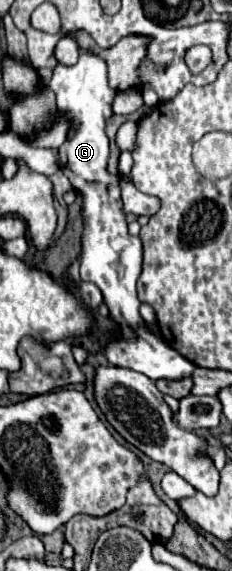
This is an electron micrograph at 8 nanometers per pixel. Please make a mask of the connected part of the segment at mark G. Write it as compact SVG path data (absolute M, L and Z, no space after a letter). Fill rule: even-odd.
M80 49L80 59L72 67L54 69L50 89L56 93L58 111L66 113L70 121L70 137L60 145L60 167L70 179L74 191L82 197L82 251L80 251L80 277L100 287L110 317L120 325L122 339L106 347L106 359L114 367L126 367L146 375L152 381L168 379L180 381L192 377L194 365L178 351L170 349L160 337L144 327L138 313L140 301L136 297L136 279L142 269L142 243L140 237L128 233L126 213L120 197L120 183L130 181L128 175L114 175L108 171L110 141L106 135L106 121L114 115L112 101L114 89L108 87L106 63Z

